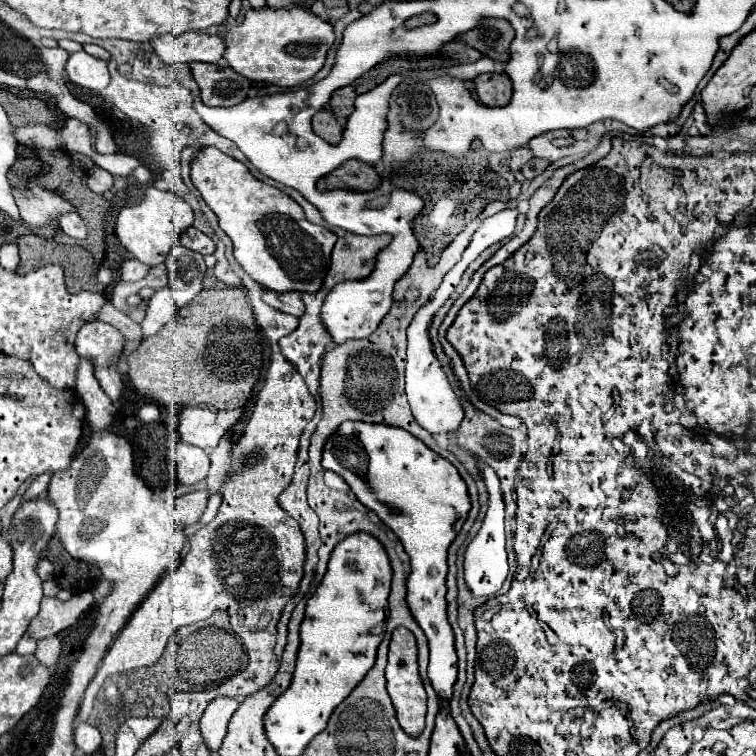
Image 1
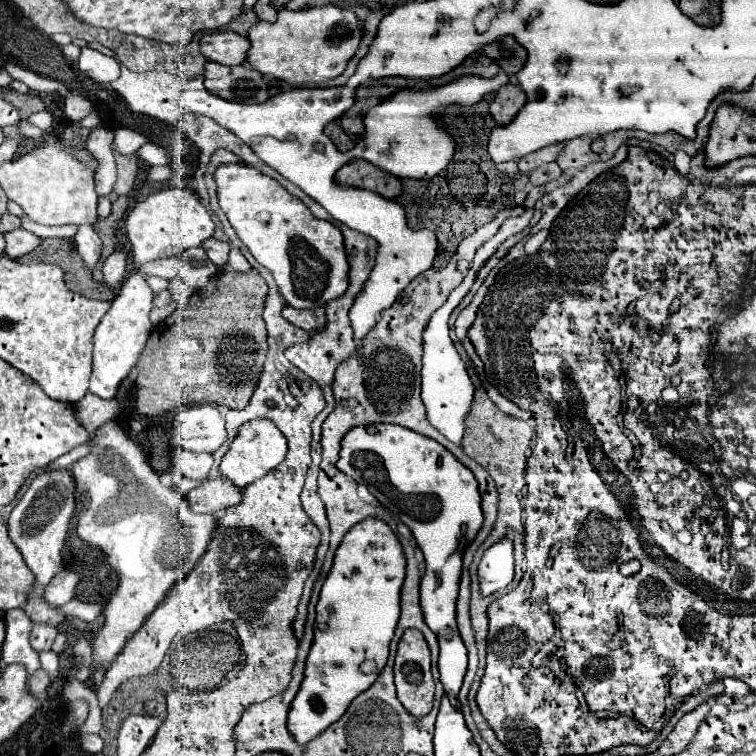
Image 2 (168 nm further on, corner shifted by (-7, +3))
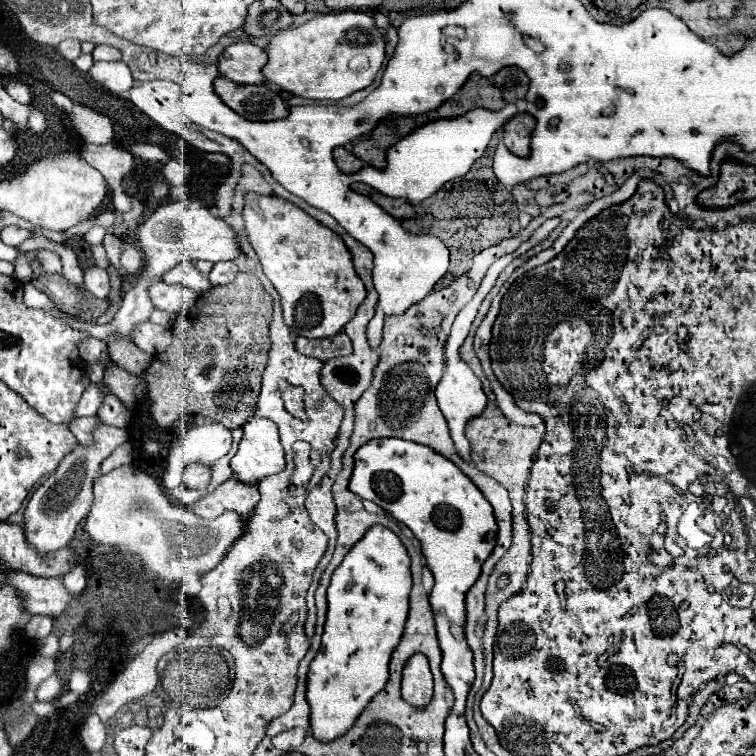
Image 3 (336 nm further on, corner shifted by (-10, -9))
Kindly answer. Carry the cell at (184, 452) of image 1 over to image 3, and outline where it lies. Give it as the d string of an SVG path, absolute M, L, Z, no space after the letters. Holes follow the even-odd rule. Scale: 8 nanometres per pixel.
M190 464L184 468L184 484L188 488L204 490L210 484L210 468L206 464Z

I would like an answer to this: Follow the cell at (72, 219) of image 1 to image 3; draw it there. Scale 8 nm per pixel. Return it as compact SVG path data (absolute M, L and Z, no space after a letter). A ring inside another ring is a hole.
M92 266L84 272L84 284L86 284L86 290L90 294L94 294L96 298L108 298L108 294L110 294L108 272L98 266Z

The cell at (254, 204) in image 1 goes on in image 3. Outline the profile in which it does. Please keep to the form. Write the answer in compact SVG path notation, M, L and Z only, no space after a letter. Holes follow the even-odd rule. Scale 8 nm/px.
M246 194L244 222L264 274L280 294L286 326L296 336L314 340L340 334L366 298L366 288L354 270L344 240L302 208L278 196Z

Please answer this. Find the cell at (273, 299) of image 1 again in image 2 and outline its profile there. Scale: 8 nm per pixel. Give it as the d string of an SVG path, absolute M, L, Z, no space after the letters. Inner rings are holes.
M285 306L283 308L283 316L291 324L295 324L295 326L307 330L307 332L315 332L325 324L325 308L323 306L311 308L311 310L297 310L297 308Z

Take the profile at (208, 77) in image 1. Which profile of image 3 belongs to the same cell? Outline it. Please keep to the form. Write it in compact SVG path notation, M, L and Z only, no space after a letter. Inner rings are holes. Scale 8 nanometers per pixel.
M224 76L214 80L214 90L236 114L248 120L280 120L288 116L288 106L280 94L272 92L266 84L262 86L244 86L236 84Z

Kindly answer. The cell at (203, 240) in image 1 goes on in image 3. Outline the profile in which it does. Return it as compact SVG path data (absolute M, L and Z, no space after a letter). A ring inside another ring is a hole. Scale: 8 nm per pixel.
M218 262L214 264L208 278L212 284L228 284L236 278L236 274L238 274L238 266L234 262Z

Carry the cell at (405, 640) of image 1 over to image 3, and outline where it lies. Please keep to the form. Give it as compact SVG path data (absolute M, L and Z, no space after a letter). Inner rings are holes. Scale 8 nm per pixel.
M414 654L402 678L402 698L416 706L426 706L432 696L432 672L428 668L428 660L422 654Z

